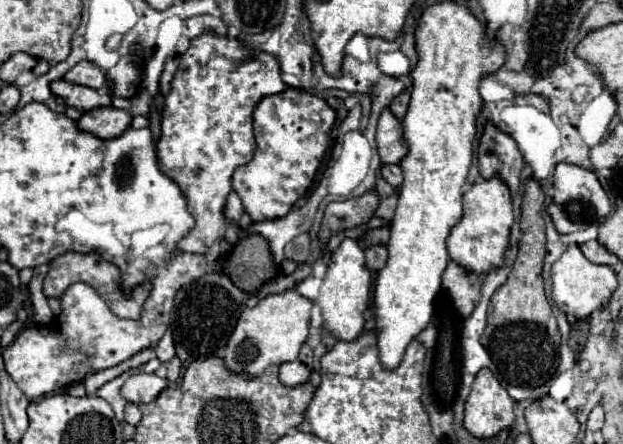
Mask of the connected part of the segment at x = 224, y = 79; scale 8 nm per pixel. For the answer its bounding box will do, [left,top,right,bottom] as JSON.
[156,33,286,255]

